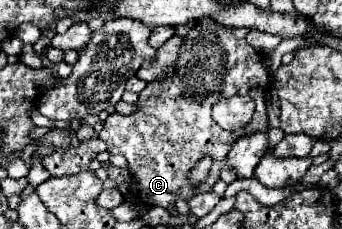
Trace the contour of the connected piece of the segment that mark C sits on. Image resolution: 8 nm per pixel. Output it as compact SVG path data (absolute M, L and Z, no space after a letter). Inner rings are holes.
M200 18L184 36L172 74L148 82L140 92L136 114L132 112L122 116L112 112L106 118L98 136L108 144L110 154L122 154L128 160L130 176L138 186L138 204L146 208L162 206L170 212L174 210L176 200L190 200L194 194L210 192L220 178L224 158L232 144L242 136L268 128L266 92L272 86L272 78L266 68L264 54L246 42L248 32L248 28L228 28L212 18ZM236 94L254 98L254 120L238 132L222 130L210 116L212 106L218 100ZM202 156L212 156L214 164L208 180L200 188L192 188L186 174Z

